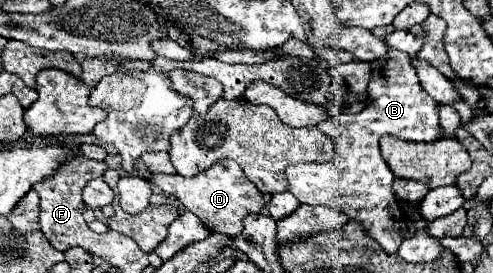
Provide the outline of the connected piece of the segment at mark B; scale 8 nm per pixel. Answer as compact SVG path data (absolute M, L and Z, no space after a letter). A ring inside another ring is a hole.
M389 48L387 56L371 62L373 78L369 82L369 100L363 112L351 116L331 116L319 124L319 130L333 138L335 156L321 166L293 164L285 168L287 190L295 194L301 204L329 206L337 212L347 214L363 224L365 232L375 238L385 252L395 252L403 242L401 224L405 214L397 202L393 188L394 174L379 152L379 140L383 134L407 138L415 142L433 142L441 134L437 102L417 82L413 66L409 66L409 54Z

